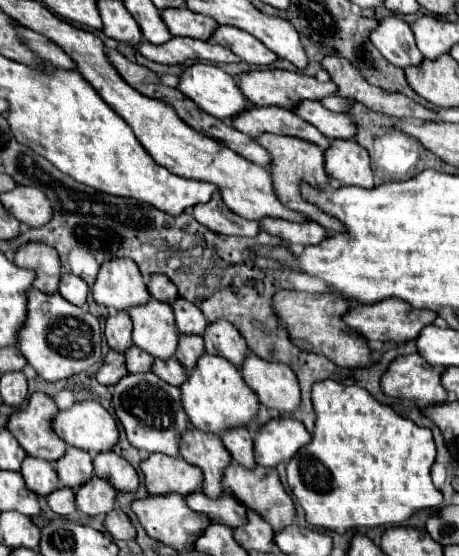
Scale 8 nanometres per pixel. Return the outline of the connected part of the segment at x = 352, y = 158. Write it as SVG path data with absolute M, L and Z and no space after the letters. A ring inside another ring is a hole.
M353 139L331 141L331 145L325 149L325 171L341 185L375 185L369 153Z

